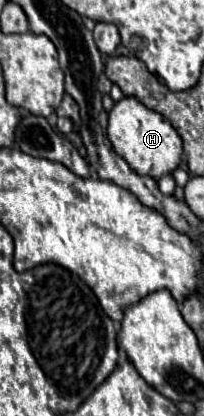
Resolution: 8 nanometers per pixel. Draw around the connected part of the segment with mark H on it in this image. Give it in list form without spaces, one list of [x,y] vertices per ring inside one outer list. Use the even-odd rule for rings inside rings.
[[[122,98],[114,104],[108,114],[108,138],[116,154],[120,154],[140,176],[160,180],[162,176],[172,174],[182,162],[182,138],[178,132],[166,118],[140,104],[136,98]]]

